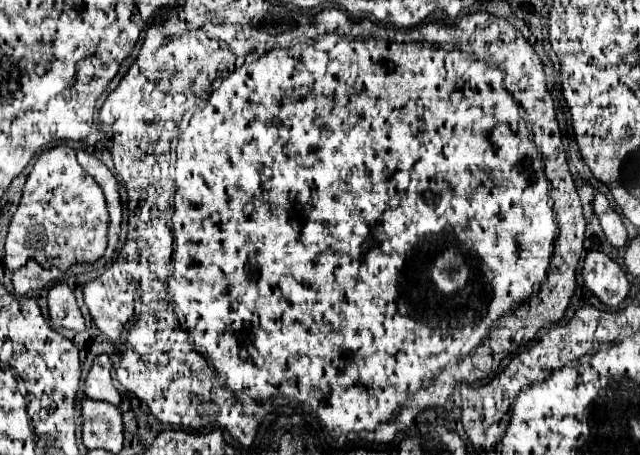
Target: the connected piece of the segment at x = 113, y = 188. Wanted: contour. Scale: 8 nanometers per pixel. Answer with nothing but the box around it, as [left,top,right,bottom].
[76,147,122,261]

